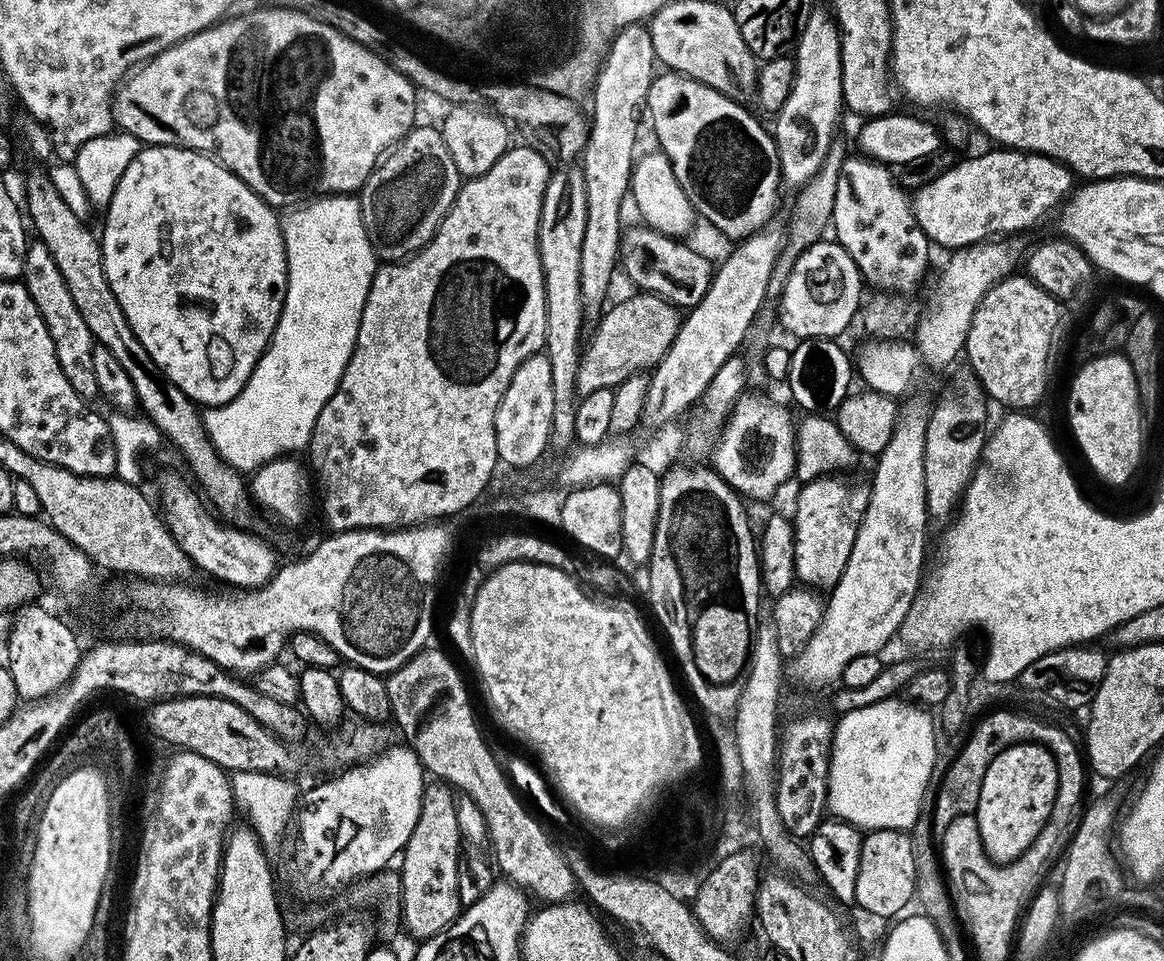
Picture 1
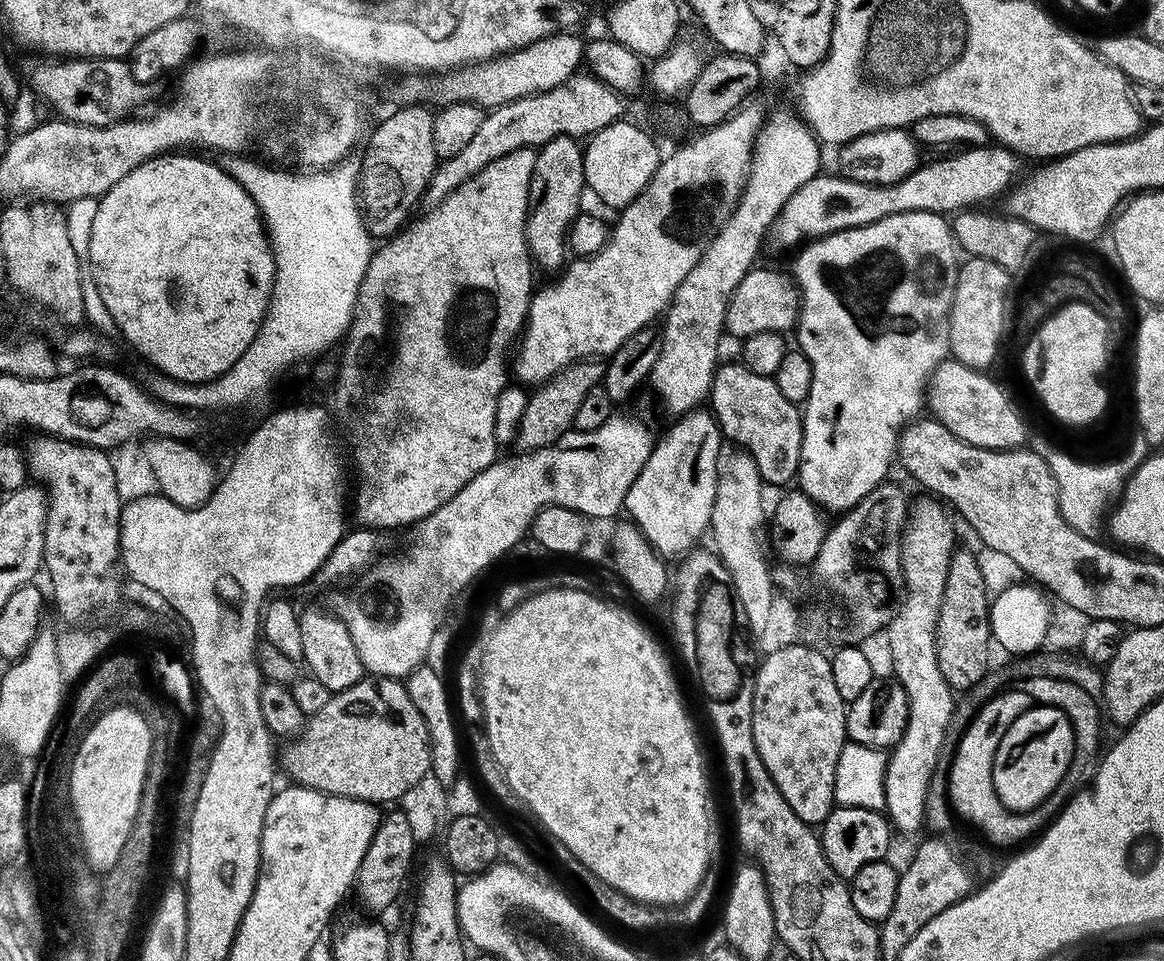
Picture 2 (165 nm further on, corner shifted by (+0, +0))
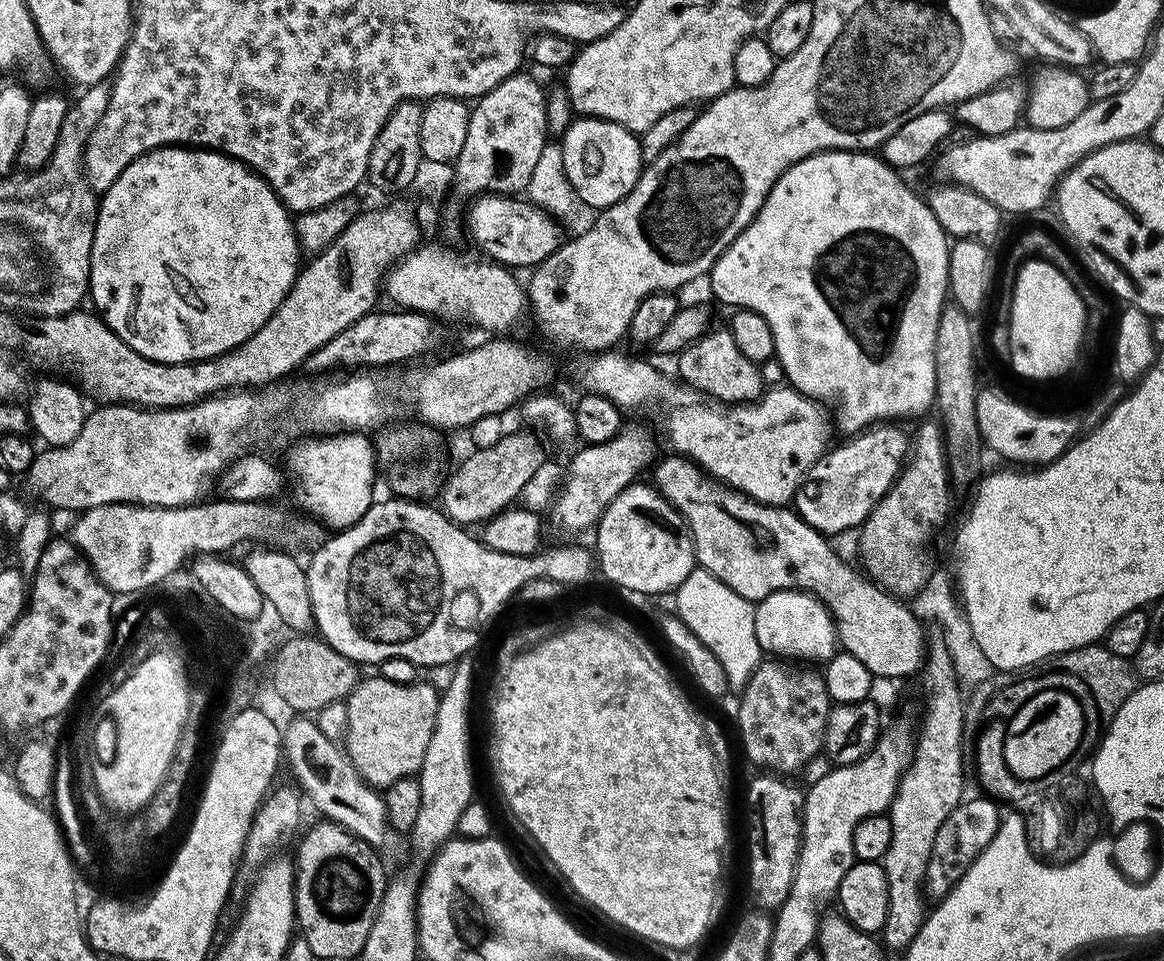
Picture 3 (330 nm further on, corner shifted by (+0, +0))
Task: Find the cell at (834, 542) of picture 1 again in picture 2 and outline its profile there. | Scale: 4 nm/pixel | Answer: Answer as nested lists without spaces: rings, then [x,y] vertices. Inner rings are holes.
[[[907,212],[906,214],[894,214],[888,216],[885,220],[879,220],[874,222],[870,226],[862,226],[861,228],[851,228],[850,230],[842,230],[841,232],[831,232],[828,236],[821,236],[819,240],[814,240],[805,243],[803,247],[799,249],[800,252],[796,256],[796,261],[792,264],[791,275],[794,277],[794,283],[800,293],[800,315],[796,321],[794,329],[794,335],[798,343],[798,351],[805,356],[810,362],[812,367],[812,381],[810,382],[810,394],[808,395],[806,403],[802,408],[802,419],[804,422],[804,437],[802,438],[802,450],[800,451],[800,470],[798,473],[798,484],[799,491],[805,492],[815,504],[820,505],[821,509],[825,513],[831,514],[843,514],[851,511],[856,504],[862,502],[864,498],[871,491],[873,491],[880,484],[885,483],[886,477],[884,476],[888,472],[888,467],[891,466],[892,460],[897,459],[898,456],[898,434],[903,432],[909,424],[913,423],[921,415],[920,407],[923,409],[926,404],[926,389],[931,381],[932,373],[936,371],[940,363],[944,360],[949,359],[950,349],[948,346],[948,315],[952,309],[952,299],[956,293],[956,279],[960,277],[960,265],[961,261],[956,260],[956,252],[958,253],[958,240],[957,237],[952,235],[951,223],[941,213],[938,212]]]

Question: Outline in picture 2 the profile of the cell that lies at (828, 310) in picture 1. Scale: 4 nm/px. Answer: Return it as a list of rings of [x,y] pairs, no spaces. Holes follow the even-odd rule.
[[[753,267],[751,272],[738,282],[734,294],[728,303],[724,327],[730,337],[753,336],[759,332],[783,332],[795,329],[800,315],[800,293],[793,281],[780,272],[771,272],[768,268]]]

